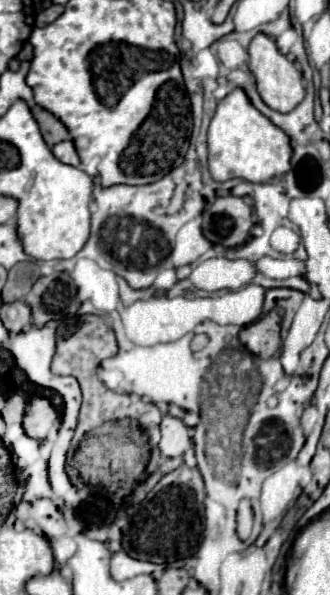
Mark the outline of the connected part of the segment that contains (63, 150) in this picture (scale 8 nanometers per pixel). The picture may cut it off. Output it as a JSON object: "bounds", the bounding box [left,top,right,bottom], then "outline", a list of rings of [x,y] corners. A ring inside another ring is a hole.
{"bounds":[52,140,80,166],"outline":[[[68,140],[68,142],[60,142],[52,148],[52,154],[64,162],[64,164],[70,164],[70,166],[80,166],[80,160],[78,160],[78,154],[74,150],[74,144]]]}

